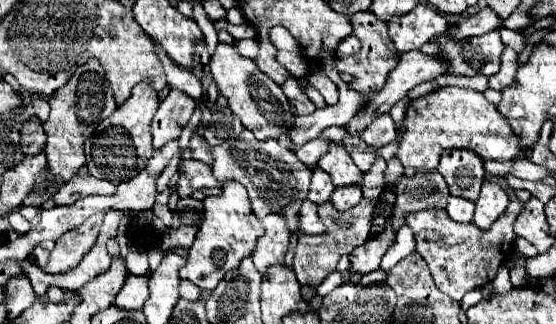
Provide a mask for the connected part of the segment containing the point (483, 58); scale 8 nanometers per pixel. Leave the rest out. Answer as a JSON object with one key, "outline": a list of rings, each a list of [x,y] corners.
{"outline":[[[497,30],[479,38],[469,38],[467,42],[455,42],[451,36],[443,34],[439,36],[439,42],[443,46],[441,56],[451,64],[451,74],[493,76],[499,72],[505,44],[501,42]]]}

